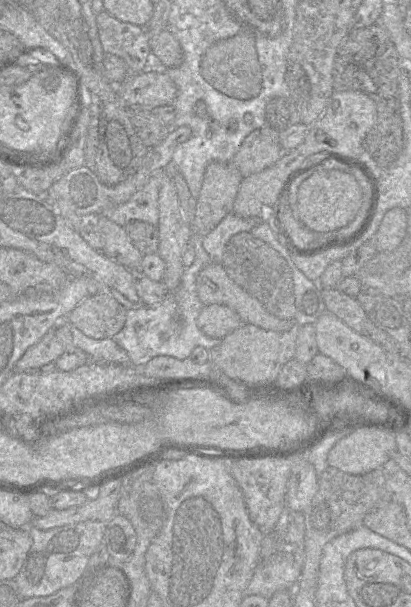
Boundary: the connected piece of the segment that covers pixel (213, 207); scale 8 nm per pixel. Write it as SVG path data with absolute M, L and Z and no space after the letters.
M211 162L207 165L199 196L196 198L195 215L190 223L191 236L200 237L210 233L220 221L232 212L242 176L231 163Z

